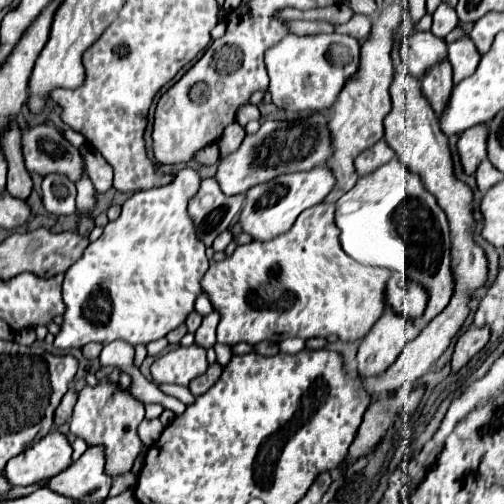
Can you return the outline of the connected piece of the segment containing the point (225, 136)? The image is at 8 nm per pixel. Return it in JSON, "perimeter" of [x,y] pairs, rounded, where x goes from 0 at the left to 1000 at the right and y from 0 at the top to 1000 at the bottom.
{"perimeter":[[[472,240],[456,244],[456,248],[444,256],[444,264],[440,264],[437,280],[433,280],[437,304],[440,304],[440,308],[460,304],[460,296],[468,296],[468,292],[480,284],[480,272],[484,272],[484,268],[488,268],[488,260],[484,260],[484,252],[480,252]]]}

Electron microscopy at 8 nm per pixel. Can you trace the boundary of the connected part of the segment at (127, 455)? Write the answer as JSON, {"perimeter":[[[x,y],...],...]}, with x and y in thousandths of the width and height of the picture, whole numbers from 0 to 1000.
{"perimeter":[[[202,752],[190,768],[167,768],[155,780],[155,800],[147,808],[147,823],[139,831],[139,859],[163,867],[175,887],[202,883],[210,907],[210,942],[234,946],[254,938],[270,915],[286,899],[286,879],[278,875],[270,847],[286,831],[286,804],[270,796],[258,780],[250,780],[238,764],[218,764],[214,752]]]}

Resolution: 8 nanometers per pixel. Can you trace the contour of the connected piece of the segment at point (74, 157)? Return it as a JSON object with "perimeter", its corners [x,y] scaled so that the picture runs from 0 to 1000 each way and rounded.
{"perimeter":[[[99,248],[44,252],[44,308],[56,343],[123,343],[155,359],[163,343],[163,308],[143,292],[115,256]]]}

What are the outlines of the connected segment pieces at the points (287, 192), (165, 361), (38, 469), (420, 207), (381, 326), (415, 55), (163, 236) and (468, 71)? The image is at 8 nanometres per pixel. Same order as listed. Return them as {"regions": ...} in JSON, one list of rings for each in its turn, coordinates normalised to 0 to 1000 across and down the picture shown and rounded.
{"regions":[[[[647,331],[571,343],[548,351],[544,359],[532,359],[528,367],[508,367],[484,391],[484,407],[472,423],[472,446],[480,450],[480,462],[500,466],[504,478],[536,478],[571,458],[583,446],[587,431],[603,415],[635,403],[655,383],[659,371],[663,371],[663,347]]],[[[381,685],[381,688],[353,688],[321,708],[313,708],[298,736],[306,760],[349,760],[373,768],[373,760],[413,732],[409,692]]],[[[103,855],[63,887],[20,911],[4,935],[20,962],[63,962],[99,950],[143,923],[143,887],[135,871]]],[[[790,312],[734,347],[714,351],[706,367],[667,399],[663,438],[675,454],[679,494],[698,514],[774,538],[802,538],[806,550],[853,573],[853,597],[837,625],[841,641],[853,641],[885,613],[901,581],[889,438],[861,387],[841,375],[837,355],[825,343],[813,343]]],[[[766,613],[766,621],[742,641],[734,661],[710,685],[710,740],[718,748],[734,748],[742,740],[758,740],[758,732],[770,732],[790,712],[790,700],[798,700],[802,685],[813,677],[813,661],[821,669],[829,661],[829,645],[825,657],[817,657],[810,633]]],[[[853,62],[817,65],[794,85],[798,85],[798,101],[806,105],[806,133],[821,141],[821,153],[845,145],[845,137],[861,129],[861,121],[885,117],[885,81],[861,73]]],[[[385,335],[353,339],[349,355],[317,375],[274,379],[246,407],[242,427],[206,450],[206,462],[183,478],[163,510],[131,538],[123,562],[123,593],[131,605],[127,637],[107,673],[115,692],[163,692],[171,681],[218,681],[246,673],[258,685],[298,681],[329,669],[341,653],[361,645],[385,617],[385,597],[401,581],[397,558],[413,534],[409,490],[389,474],[389,454],[369,423],[369,399],[393,379],[397,351]]],[[[929,69],[889,85],[889,121],[901,137],[901,165],[909,165],[940,145],[940,137],[948,133],[952,109]]]]}

